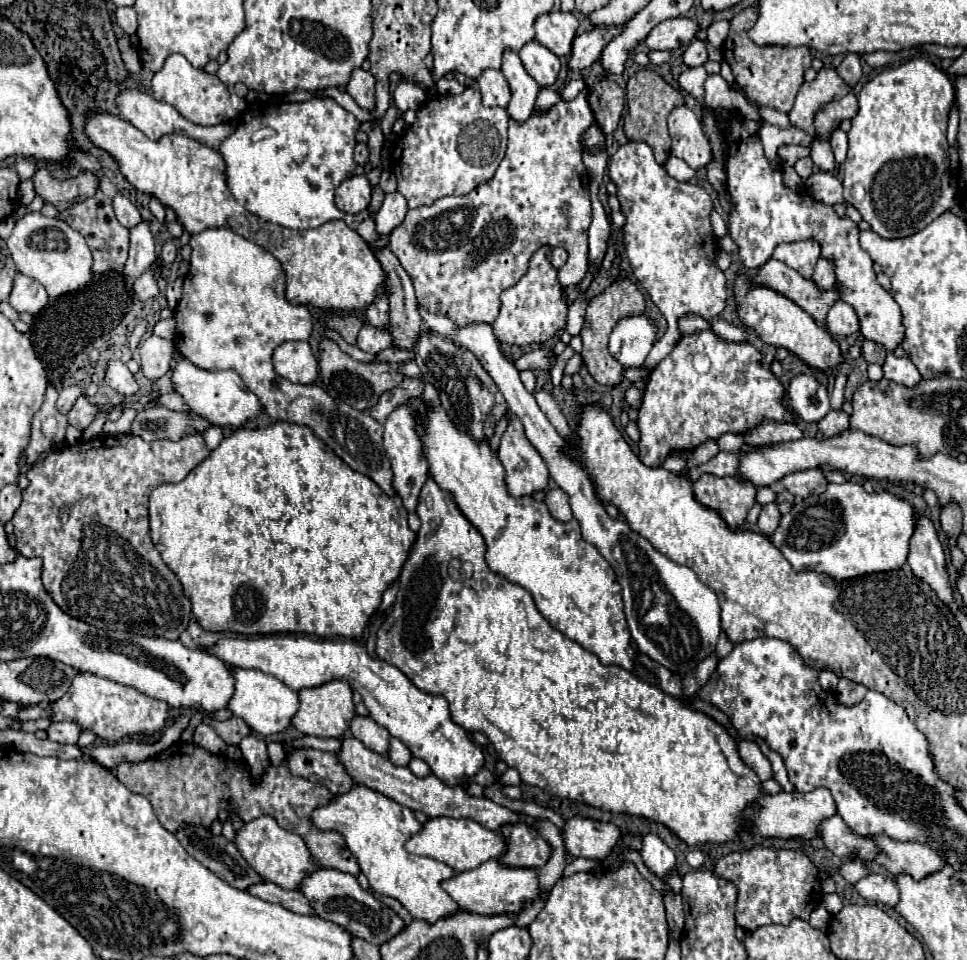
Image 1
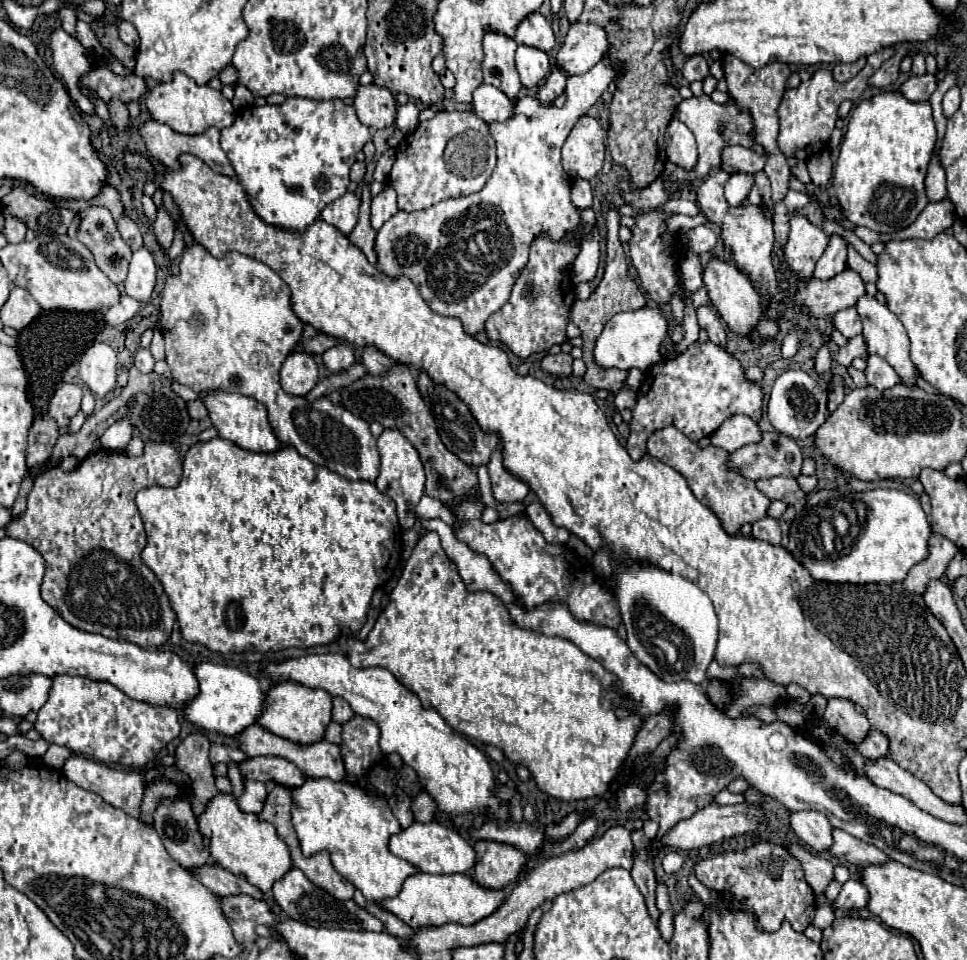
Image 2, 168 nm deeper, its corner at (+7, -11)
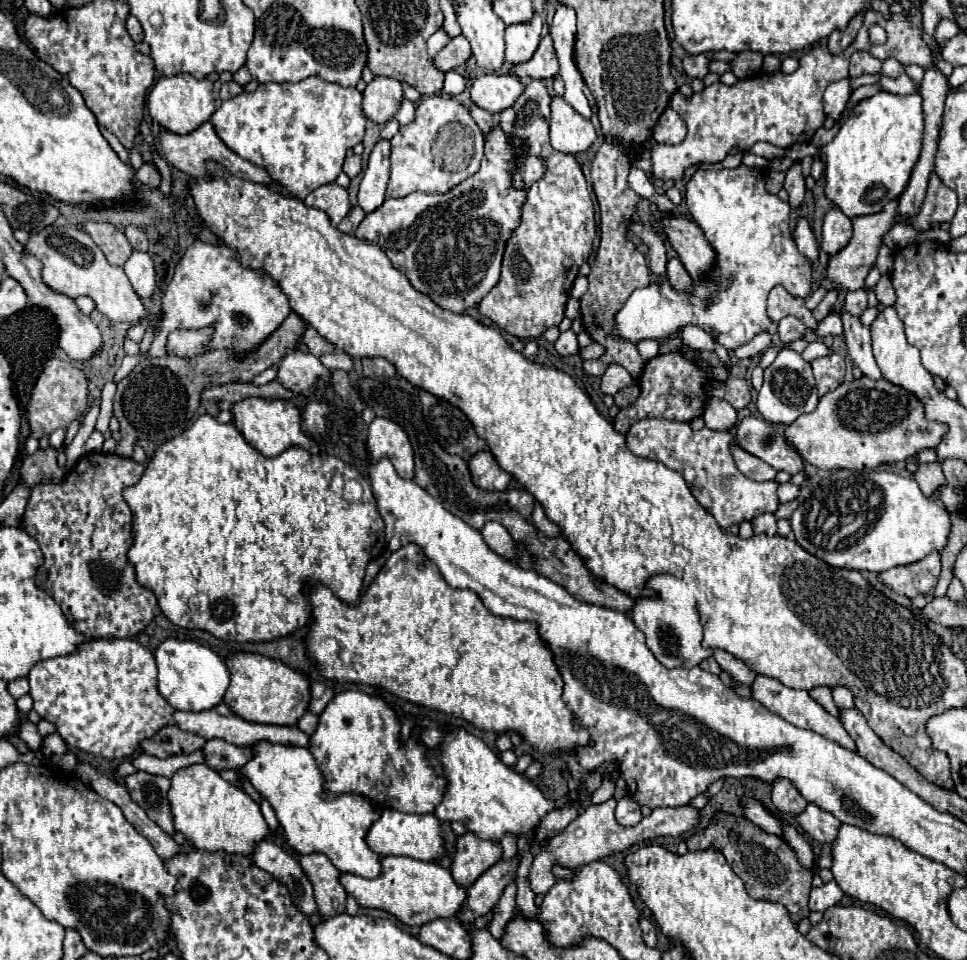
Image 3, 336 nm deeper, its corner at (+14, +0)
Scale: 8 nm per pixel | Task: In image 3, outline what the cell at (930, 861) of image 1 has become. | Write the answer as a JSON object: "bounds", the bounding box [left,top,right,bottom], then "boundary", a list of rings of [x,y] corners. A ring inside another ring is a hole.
{"bounds":[796,805,840,843],"boundary":[[[808,805],[804,813],[798,815],[796,819],[802,829],[806,829],[806,833],[820,841],[820,843],[832,843],[836,837],[838,837],[838,831],[840,831],[840,821],[832,815],[832,813],[826,813],[824,809],[818,809],[816,805]]]}

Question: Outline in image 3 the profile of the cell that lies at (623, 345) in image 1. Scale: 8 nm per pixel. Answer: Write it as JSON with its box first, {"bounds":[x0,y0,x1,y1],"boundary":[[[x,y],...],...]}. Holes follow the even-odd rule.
{"bounds":[612,165,812,349],"boundary":[[[740,165],[736,169],[698,169],[686,185],[686,207],[696,223],[706,233],[706,239],[716,249],[716,269],[700,283],[694,281],[694,293],[678,293],[668,281],[650,283],[646,289],[636,289],[624,303],[624,307],[614,315],[612,335],[638,345],[644,339],[664,339],[682,329],[684,325],[698,325],[714,335],[726,349],[738,349],[748,343],[760,331],[776,333],[776,323],[766,317],[766,295],[778,283],[782,283],[793,296],[805,298],[810,293],[812,267],[810,261],[798,251],[796,243],[790,239],[788,217],[790,205],[778,195],[770,195],[764,189],[764,173],[760,169],[750,169]]]}

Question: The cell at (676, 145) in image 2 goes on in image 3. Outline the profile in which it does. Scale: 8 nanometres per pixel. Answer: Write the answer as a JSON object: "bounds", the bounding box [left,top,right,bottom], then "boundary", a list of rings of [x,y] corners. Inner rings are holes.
{"bounds":[654,109,686,145],"boundary":[[[666,109],[662,117],[658,119],[658,125],[654,127],[656,143],[666,143],[666,145],[678,145],[686,137],[686,123],[674,109]]]}

